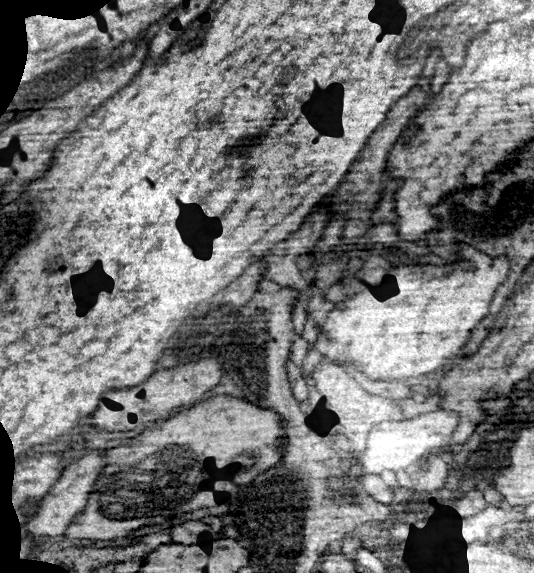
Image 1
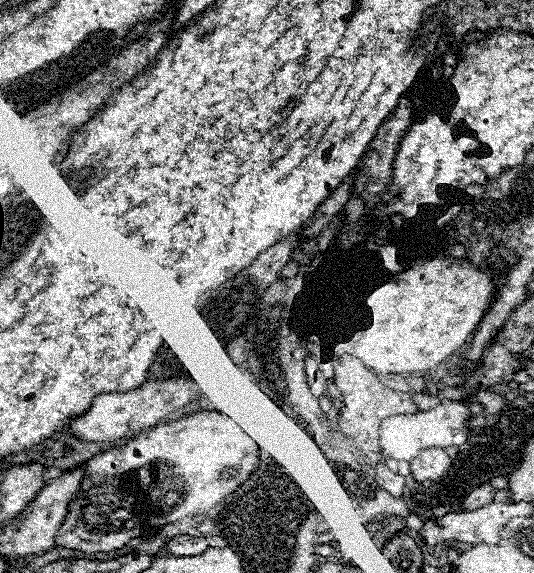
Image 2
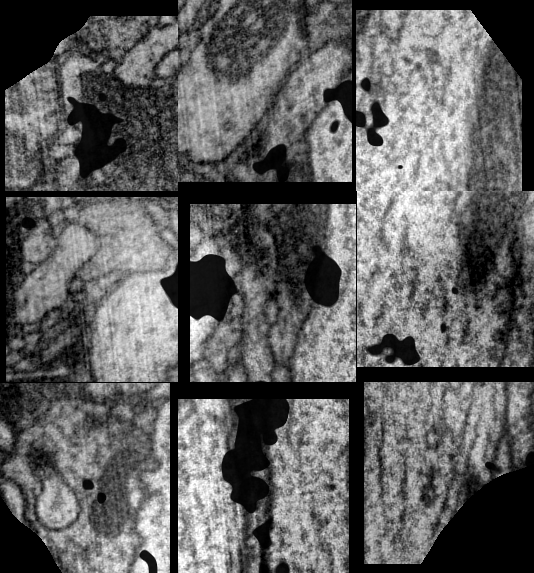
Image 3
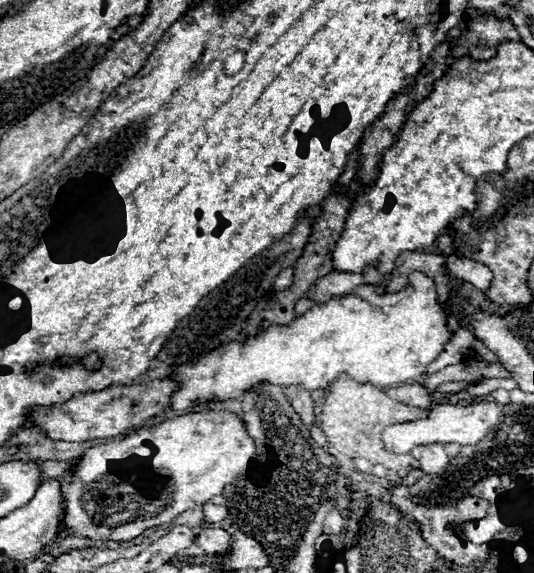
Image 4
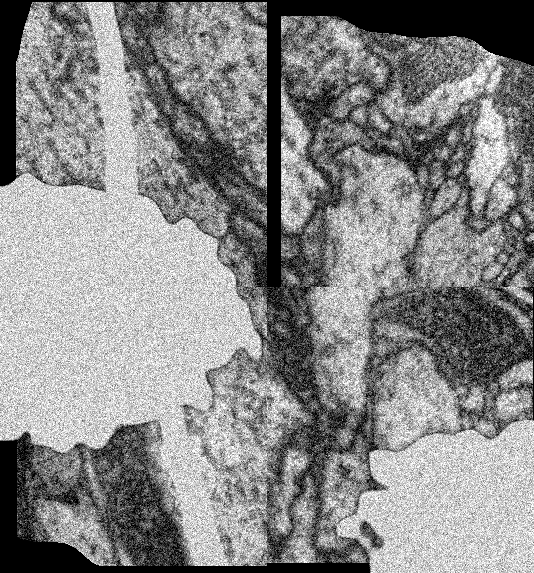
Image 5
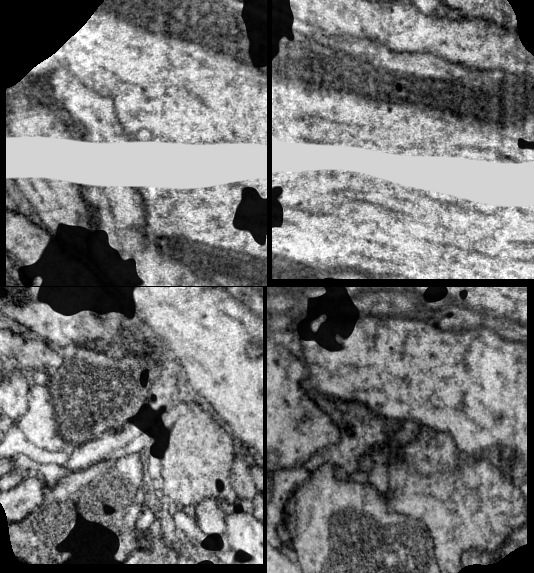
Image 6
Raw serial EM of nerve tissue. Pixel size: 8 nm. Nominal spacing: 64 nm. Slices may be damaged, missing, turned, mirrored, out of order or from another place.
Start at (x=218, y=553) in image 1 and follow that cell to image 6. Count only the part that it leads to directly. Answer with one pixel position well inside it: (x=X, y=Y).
(x=39, y=425)

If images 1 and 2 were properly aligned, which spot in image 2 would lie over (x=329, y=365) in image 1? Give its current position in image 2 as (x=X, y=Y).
(x=343, y=353)

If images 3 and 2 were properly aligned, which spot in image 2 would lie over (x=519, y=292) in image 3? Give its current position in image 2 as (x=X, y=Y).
(x=90, y=109)

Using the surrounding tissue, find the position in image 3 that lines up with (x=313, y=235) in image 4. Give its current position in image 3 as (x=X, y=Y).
(x=272, y=368)

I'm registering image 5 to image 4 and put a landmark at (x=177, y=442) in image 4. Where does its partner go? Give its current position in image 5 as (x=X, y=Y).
(x=396, y=410)

